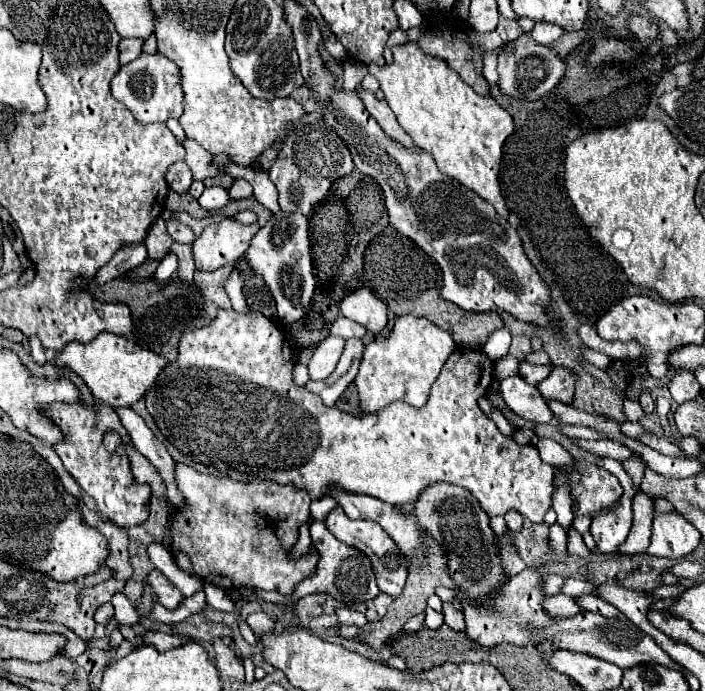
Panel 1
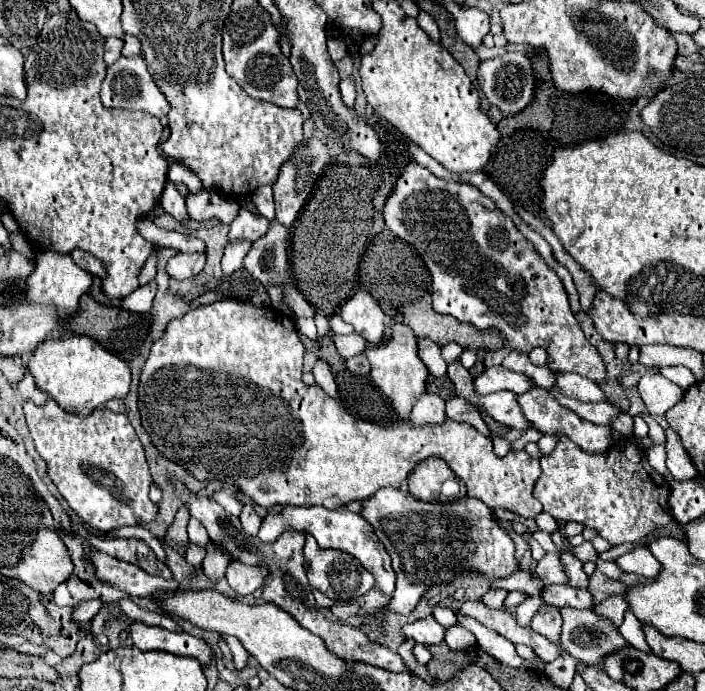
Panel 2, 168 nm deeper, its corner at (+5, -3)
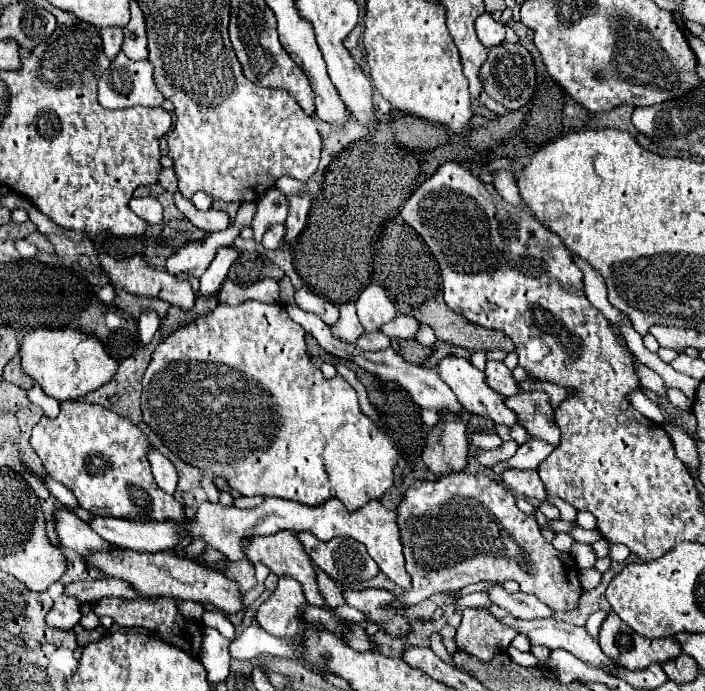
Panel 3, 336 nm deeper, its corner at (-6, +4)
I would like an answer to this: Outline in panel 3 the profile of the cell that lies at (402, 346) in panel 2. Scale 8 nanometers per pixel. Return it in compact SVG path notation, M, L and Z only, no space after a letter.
M373 332L373 334L367 334L367 336L361 336L357 340L357 344L361 348L367 348L367 350L385 350L389 348L389 340L387 336L383 336L381 332Z

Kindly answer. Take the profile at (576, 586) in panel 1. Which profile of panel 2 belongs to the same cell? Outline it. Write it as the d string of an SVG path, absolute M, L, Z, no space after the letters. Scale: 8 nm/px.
M534 531L532 537L546 549L546 557L538 561L536 565L536 575L542 579L544 585L564 585L566 583L566 575L560 563L560 553L556 549L556 545L552 543L550 535L544 531Z

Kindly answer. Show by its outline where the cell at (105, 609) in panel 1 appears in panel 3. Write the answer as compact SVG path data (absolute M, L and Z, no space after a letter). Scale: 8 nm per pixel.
M59 596L47 614L47 624L67 630L73 628L81 616L81 602L75 596Z

